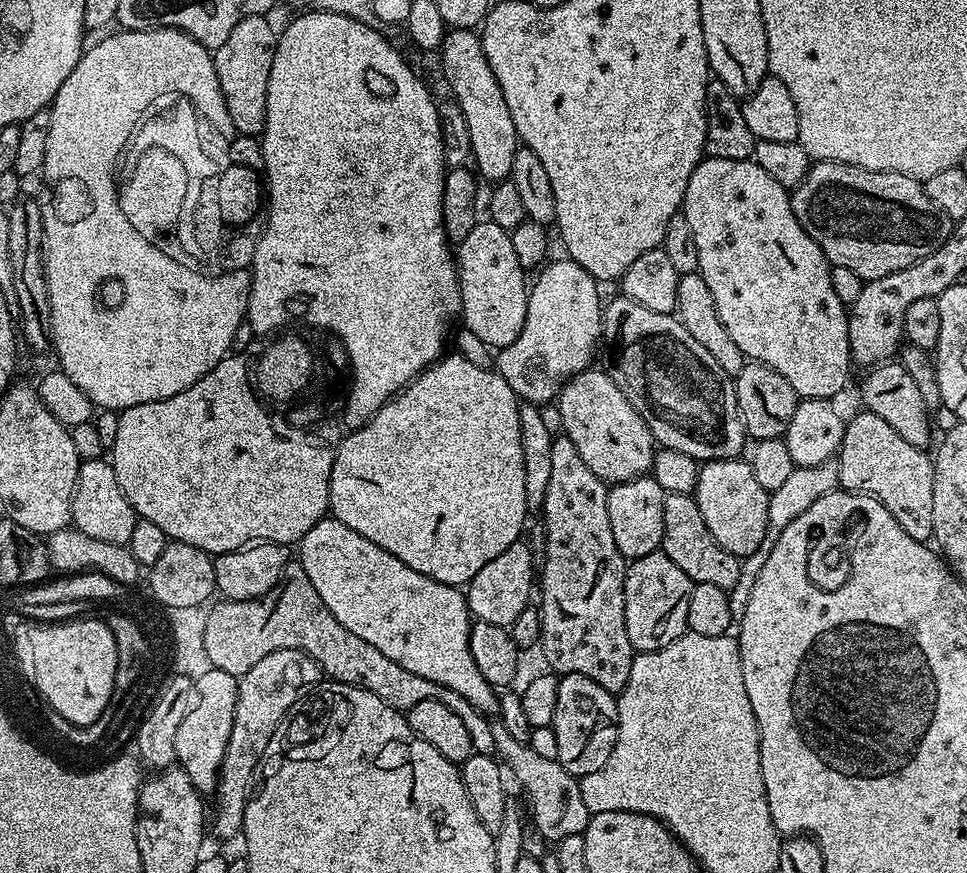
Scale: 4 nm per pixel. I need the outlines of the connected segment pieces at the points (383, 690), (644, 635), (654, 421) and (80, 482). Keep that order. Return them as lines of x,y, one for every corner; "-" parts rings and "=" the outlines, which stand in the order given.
289,562
279,582
265,596
253,600
224,600
219,603
211,605
205,624
204,642
211,667
226,670
226,674
239,678
246,674
246,670
250,670
250,666
266,658
266,654
274,654
274,650
302,650
307,656
314,658
327,679
370,690
370,694
378,694
382,702
394,706
399,712
406,714
414,706
418,706
418,702
442,702
442,706
448,707
454,714
458,714
458,718
462,718
470,733
472,751
493,755
494,737
487,715
472,706
462,694
455,693
438,682
419,677
418,674
412,674
386,658
381,650
370,646
365,639
346,630
319,598
299,562
=
663,550
646,554
631,561
624,574
624,601
626,602
626,638
637,653
657,652
689,631
690,594
692,580
=
623,294
617,296
617,300
609,304
607,301
602,308
602,367
610,378
614,378
614,386
626,394
630,406
638,410
657,445
682,450
682,454
690,454
690,458
698,462
737,459
743,453
740,451
744,448
746,433
736,401
735,379
728,376
718,362
714,362
710,353
690,335
690,330
686,330
675,315
658,314
658,310
646,310
646,306
=
104,458
83,461
72,495
72,524
82,530
82,534
90,534
90,538
126,546
130,542
130,534
134,534
137,519
126,494
122,494
122,486
118,486
111,463

